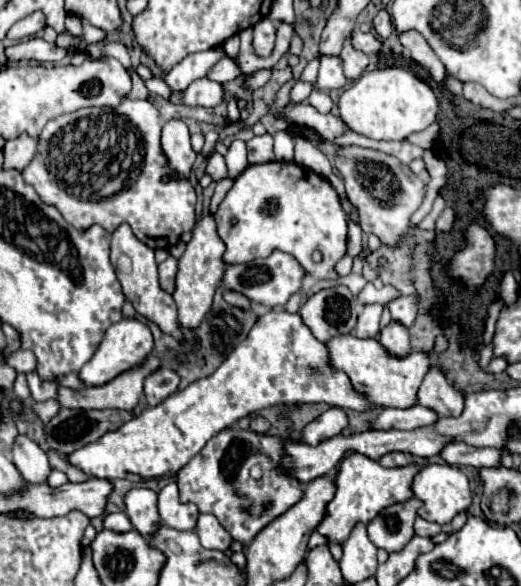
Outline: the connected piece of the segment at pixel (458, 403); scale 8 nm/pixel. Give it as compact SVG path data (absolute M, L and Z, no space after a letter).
M431 365L427 377L423 379L419 393L417 393L417 403L433 409L437 415L445 417L459 417L463 411L463 397L447 383L443 371L439 365Z

